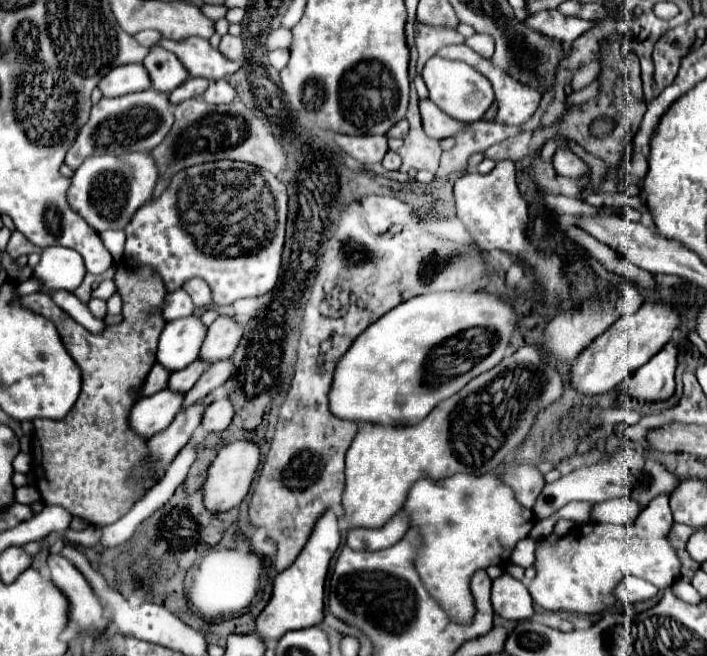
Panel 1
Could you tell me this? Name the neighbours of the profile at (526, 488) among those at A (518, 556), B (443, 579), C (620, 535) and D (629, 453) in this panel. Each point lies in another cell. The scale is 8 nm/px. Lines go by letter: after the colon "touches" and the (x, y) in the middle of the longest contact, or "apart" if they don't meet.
A: apart
B: touches (513, 492)
C: apart
D: touches (537, 496)

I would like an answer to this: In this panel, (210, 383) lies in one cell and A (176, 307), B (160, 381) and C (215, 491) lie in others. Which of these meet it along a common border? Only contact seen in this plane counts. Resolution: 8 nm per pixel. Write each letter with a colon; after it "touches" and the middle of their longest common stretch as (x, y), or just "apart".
A: apart
B: apart
C: apart

